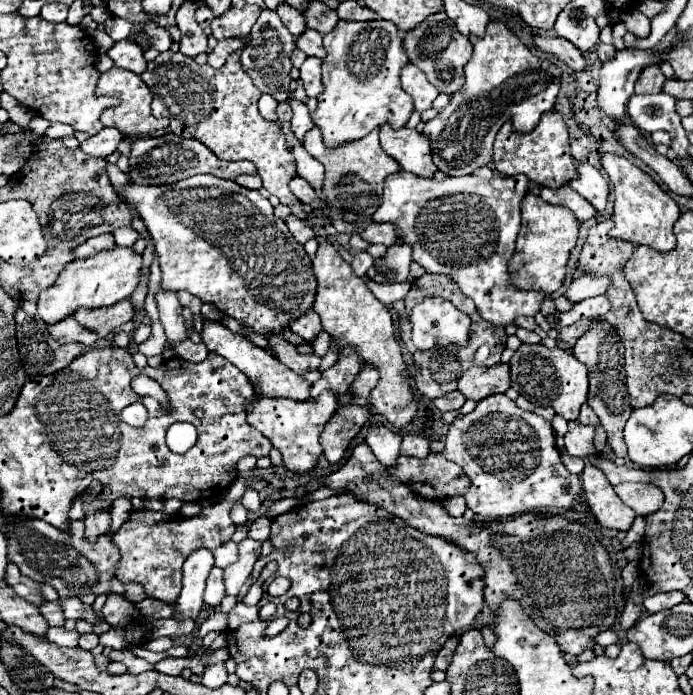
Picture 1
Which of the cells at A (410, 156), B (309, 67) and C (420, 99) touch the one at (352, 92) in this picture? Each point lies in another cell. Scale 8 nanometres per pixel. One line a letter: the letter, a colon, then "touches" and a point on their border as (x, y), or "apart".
A: touches (392, 127)
B: touches (321, 78)
C: touches (404, 89)

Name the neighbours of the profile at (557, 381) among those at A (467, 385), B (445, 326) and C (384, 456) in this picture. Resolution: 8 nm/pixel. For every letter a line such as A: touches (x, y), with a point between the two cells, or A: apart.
A: touches (509, 375)
B: apart
C: apart

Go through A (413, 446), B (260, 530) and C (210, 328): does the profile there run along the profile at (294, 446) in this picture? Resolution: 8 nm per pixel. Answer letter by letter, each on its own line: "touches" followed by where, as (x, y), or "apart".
A: apart
B: apart
C: touches (280, 397)

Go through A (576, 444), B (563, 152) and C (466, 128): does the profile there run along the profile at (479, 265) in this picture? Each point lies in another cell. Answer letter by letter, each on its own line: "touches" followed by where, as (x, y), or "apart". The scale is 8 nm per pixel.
A: apart
B: touches (516, 175)
C: touches (459, 176)

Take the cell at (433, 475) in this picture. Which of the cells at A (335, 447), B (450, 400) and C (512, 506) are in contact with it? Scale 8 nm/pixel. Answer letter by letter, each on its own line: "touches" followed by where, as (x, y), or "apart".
A: apart
B: apart
C: touches (461, 469)

